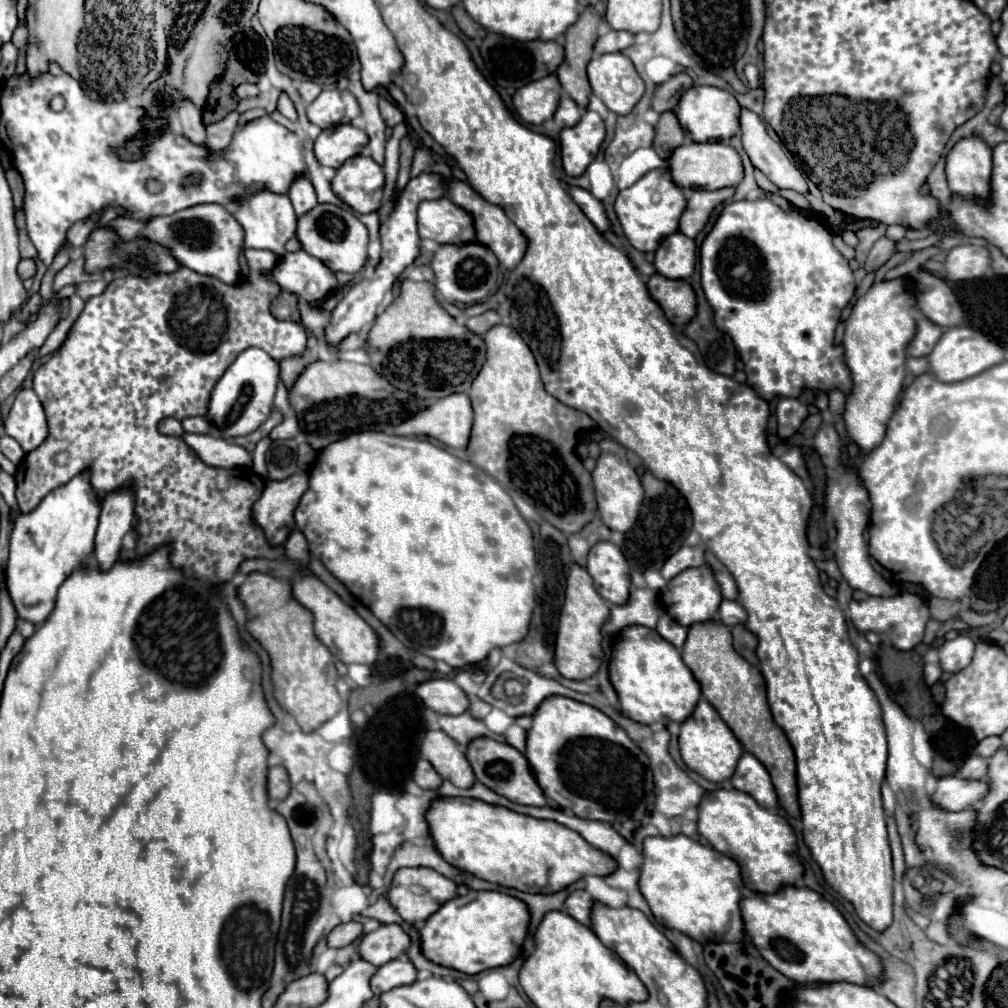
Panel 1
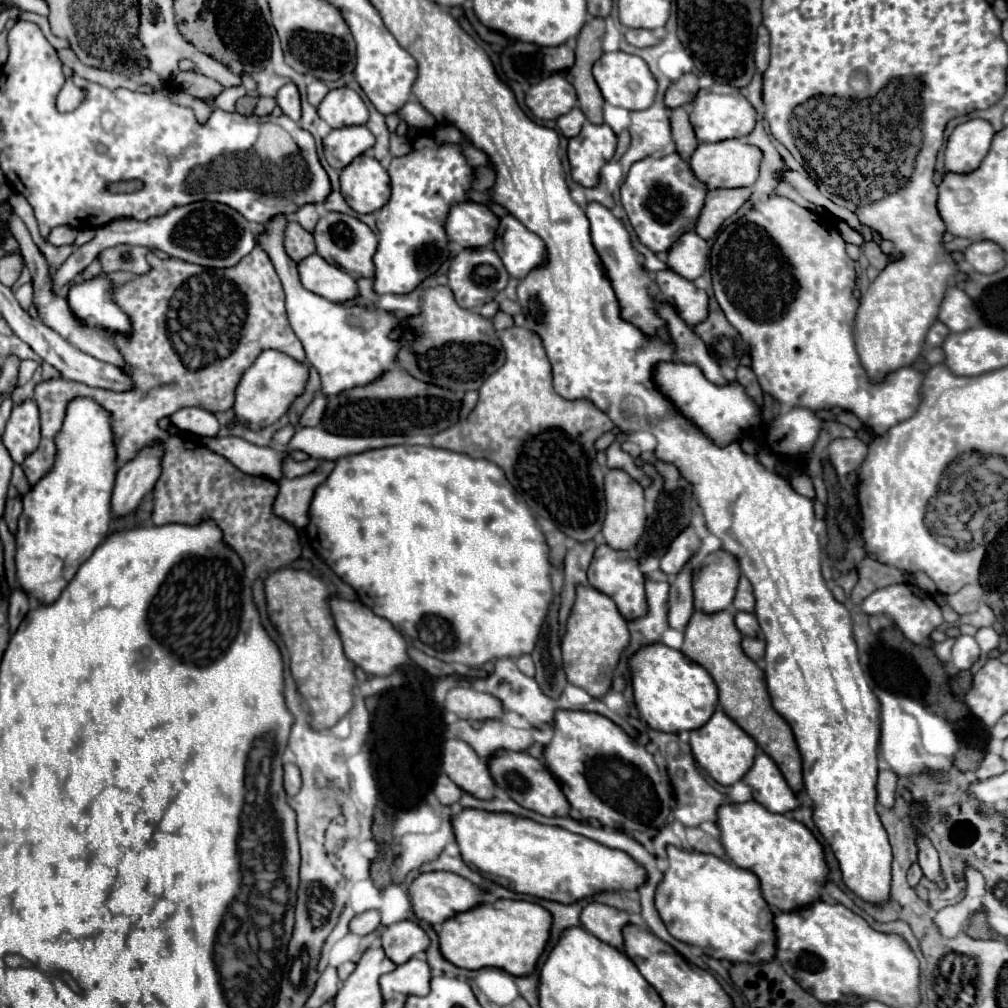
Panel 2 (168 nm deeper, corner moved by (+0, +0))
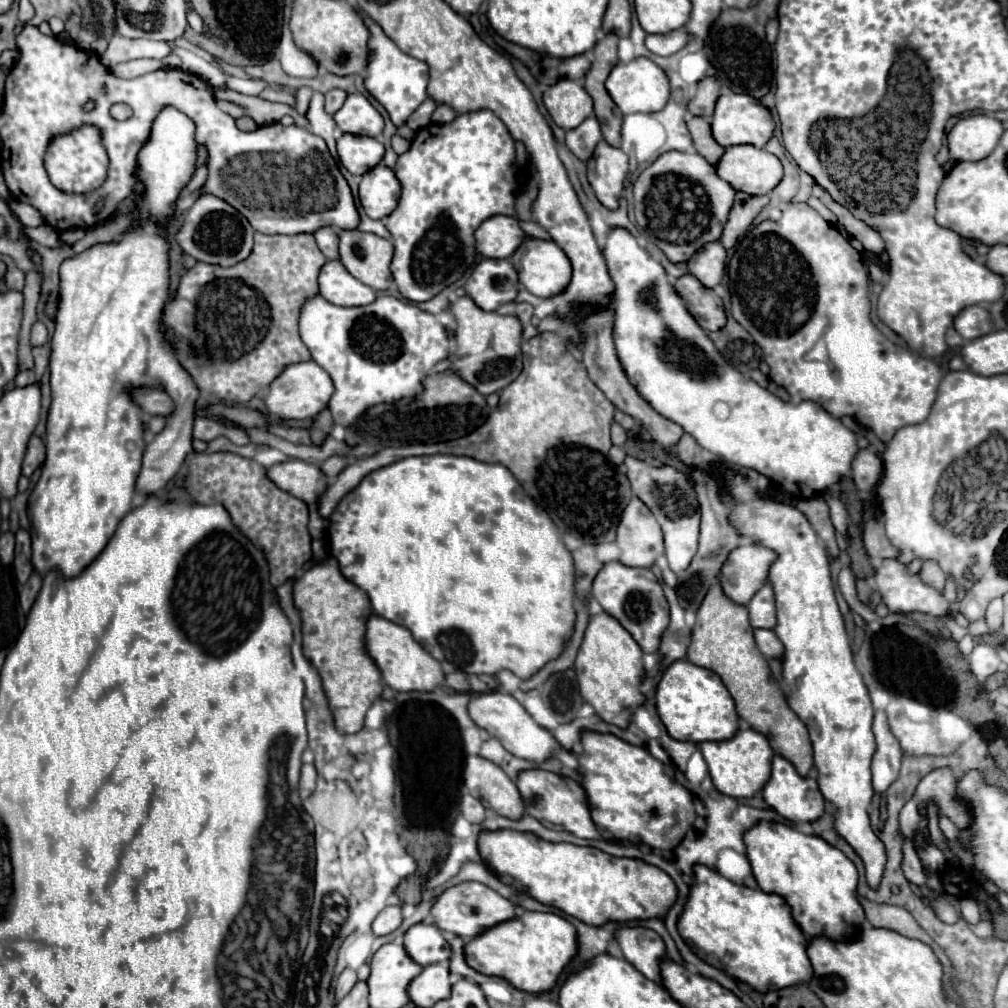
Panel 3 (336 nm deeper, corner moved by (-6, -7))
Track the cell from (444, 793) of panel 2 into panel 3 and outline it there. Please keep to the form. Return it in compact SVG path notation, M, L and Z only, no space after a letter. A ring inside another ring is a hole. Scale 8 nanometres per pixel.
M468 792L462 796L462 804L460 804L460 814L472 822L472 824L482 824L482 820L486 818L486 808L482 806L482 802L474 796L470 796Z

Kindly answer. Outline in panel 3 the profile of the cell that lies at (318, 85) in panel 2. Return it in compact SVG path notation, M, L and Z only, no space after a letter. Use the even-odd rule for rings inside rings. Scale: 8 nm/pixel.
M340 88L330 90L330 92L326 94L326 112L328 112L328 114L338 112L338 110L342 108L342 104L346 102L346 98L348 98L348 94L346 94L344 90L340 90Z

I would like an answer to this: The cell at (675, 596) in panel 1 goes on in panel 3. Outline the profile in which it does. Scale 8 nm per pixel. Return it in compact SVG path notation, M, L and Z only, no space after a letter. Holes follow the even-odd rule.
M746 544L732 550L720 572L726 596L738 604L748 604L754 592L758 592L758 588L766 582L774 560L776 552L762 544Z

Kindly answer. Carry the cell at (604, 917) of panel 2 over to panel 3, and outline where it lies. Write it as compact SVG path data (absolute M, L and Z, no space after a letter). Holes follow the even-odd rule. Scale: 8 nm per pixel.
M622 928L616 940L624 952L624 958L634 964L648 980L662 982L660 962L666 958L664 940L648 928Z

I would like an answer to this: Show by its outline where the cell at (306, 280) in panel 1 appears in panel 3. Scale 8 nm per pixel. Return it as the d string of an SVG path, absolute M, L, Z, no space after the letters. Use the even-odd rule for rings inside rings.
M326 262L320 270L320 296L338 306L366 306L374 302L376 292L350 276L342 262Z

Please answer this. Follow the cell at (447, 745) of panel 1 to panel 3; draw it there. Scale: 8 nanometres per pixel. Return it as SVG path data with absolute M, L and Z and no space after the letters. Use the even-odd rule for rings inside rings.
M468 756L464 768L464 784L468 792L488 810L494 810L496 814L510 820L520 820L524 816L522 796L514 780L510 780L506 772L494 762L482 756Z

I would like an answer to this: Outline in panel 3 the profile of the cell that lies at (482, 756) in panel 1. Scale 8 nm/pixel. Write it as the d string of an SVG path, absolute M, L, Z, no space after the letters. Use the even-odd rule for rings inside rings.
M526 770L526 772L518 774L516 786L524 798L526 812L530 816L534 816L536 820L540 820L542 824L546 824L548 828L566 830L578 838L588 838L588 840L602 838L602 834L598 832L598 828L590 816L586 790L572 778L558 776L558 774L552 774L546 770Z

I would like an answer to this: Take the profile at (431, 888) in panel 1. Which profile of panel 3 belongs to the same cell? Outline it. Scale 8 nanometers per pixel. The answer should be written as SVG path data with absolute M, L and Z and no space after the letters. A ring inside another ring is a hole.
M464 882L464 884L458 884L454 888L448 888L436 900L436 904L432 906L432 916L436 918L436 926L442 928L444 932L452 932L452 934L458 934L466 940L472 940L474 936L482 934L484 930L488 930L500 922L516 918L514 910L516 910L516 904L510 902L508 898L500 896L492 888L486 888L484 884Z

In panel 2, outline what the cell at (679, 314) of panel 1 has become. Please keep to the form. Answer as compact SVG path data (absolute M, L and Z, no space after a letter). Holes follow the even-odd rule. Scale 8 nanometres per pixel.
M672 269L656 273L656 285L660 293L674 303L678 315L688 327L702 323L708 315L708 295L696 289L688 279L676 275Z

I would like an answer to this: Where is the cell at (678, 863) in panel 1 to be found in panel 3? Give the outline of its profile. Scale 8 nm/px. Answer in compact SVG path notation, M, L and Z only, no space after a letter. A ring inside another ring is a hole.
M696 866L694 872L696 884L690 888L678 930L702 960L716 964L728 976L750 984L762 994L770 990L768 986L788 988L790 984L810 982L814 970L806 956L808 938L798 928L782 896L738 886L706 866Z

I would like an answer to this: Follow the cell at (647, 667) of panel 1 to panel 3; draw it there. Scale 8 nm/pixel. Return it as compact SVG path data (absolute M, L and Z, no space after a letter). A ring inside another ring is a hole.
M678 660L664 672L656 692L656 708L668 734L676 740L688 740L696 744L706 740L720 742L730 740L738 730L736 704L720 676L688 660Z

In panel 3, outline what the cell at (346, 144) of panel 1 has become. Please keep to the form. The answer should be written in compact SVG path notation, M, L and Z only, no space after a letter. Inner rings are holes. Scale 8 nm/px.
M344 134L338 140L338 156L352 174L366 174L370 168L380 164L384 156L384 144L370 136Z

